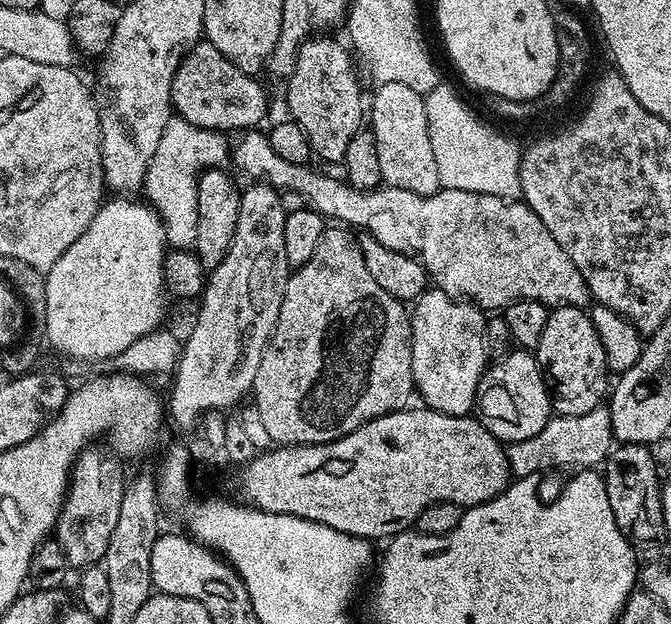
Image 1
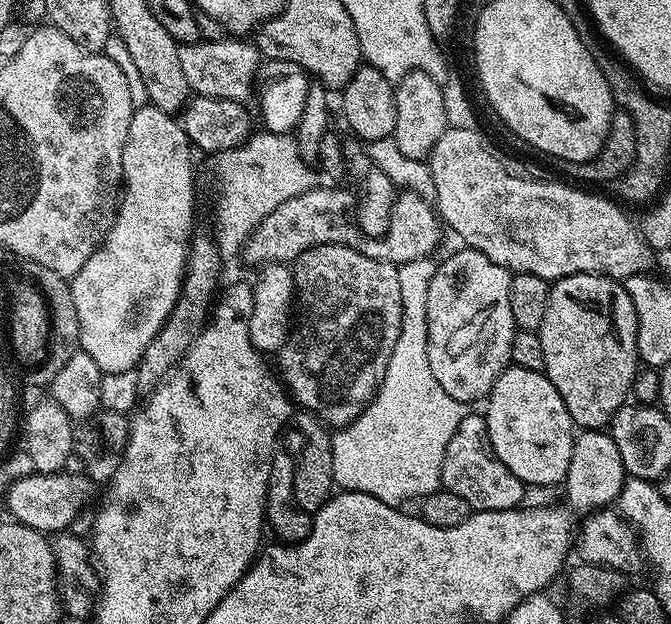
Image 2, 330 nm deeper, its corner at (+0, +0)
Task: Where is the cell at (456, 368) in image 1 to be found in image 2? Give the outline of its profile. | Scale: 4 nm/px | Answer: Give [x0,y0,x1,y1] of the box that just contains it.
[426,246,518,406]

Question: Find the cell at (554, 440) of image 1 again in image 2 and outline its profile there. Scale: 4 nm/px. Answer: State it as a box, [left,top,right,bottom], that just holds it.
[440,414,526,512]

